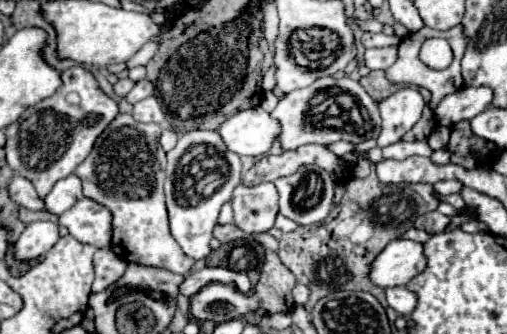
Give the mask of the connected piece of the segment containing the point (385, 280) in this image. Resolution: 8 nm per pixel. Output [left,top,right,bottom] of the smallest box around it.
[370,239,428,289]

